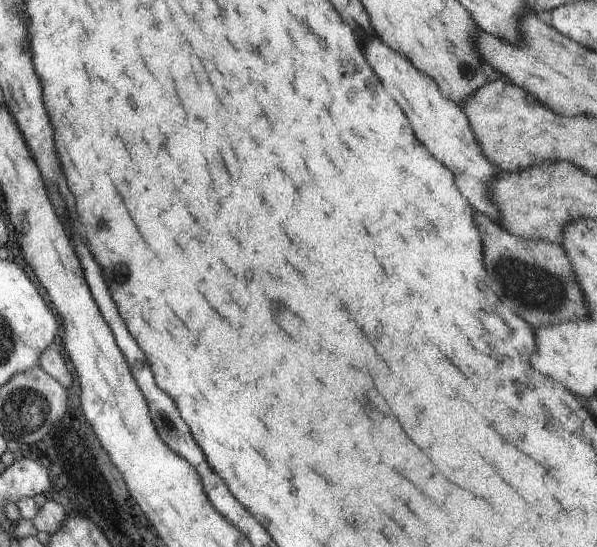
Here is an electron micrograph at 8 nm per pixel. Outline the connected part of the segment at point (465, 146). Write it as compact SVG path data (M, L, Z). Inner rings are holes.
M369 36L363 42L363 52L365 52L369 66L379 76L385 92L389 92L389 96L401 106L401 110L405 110L405 116L411 122L417 140L421 140L421 144L425 144L425 148L431 152L431 156L435 160L439 160L453 172L453 178L455 178L455 170L459 172L457 178L465 178L457 184L459 192L465 196L465 200L479 214L485 214L487 218L497 220L497 208L493 208L491 200L485 196L485 186L495 176L495 168L481 154L481 150L473 138L473 132L469 130L469 122L467 122L465 114L451 100L445 100L445 96L441 96L437 85L433 80L429 80L429 76L425 76L425 73L413 68L409 64L409 60L405 60L405 56L387 48L377 36Z

